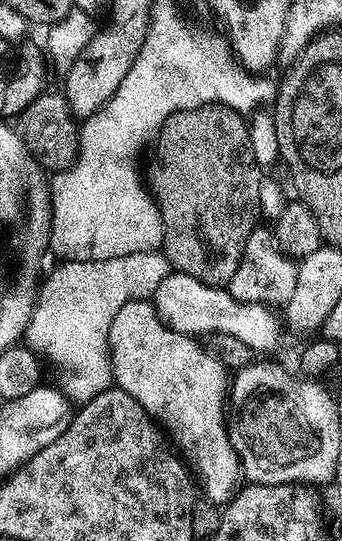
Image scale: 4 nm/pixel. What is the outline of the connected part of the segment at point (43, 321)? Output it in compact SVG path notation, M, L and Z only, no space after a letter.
M151 249L134 255L122 255L118 259L98 259L97 261L65 261L39 286L36 305L32 309L32 318L28 324L26 341L37 354L50 353L58 357L68 370L64 373L62 388L73 402L83 403L94 399L102 391L113 388L112 354L108 352L110 323L114 315L122 311L127 301L141 295L154 295L158 287L168 277L170 266L163 252Z

